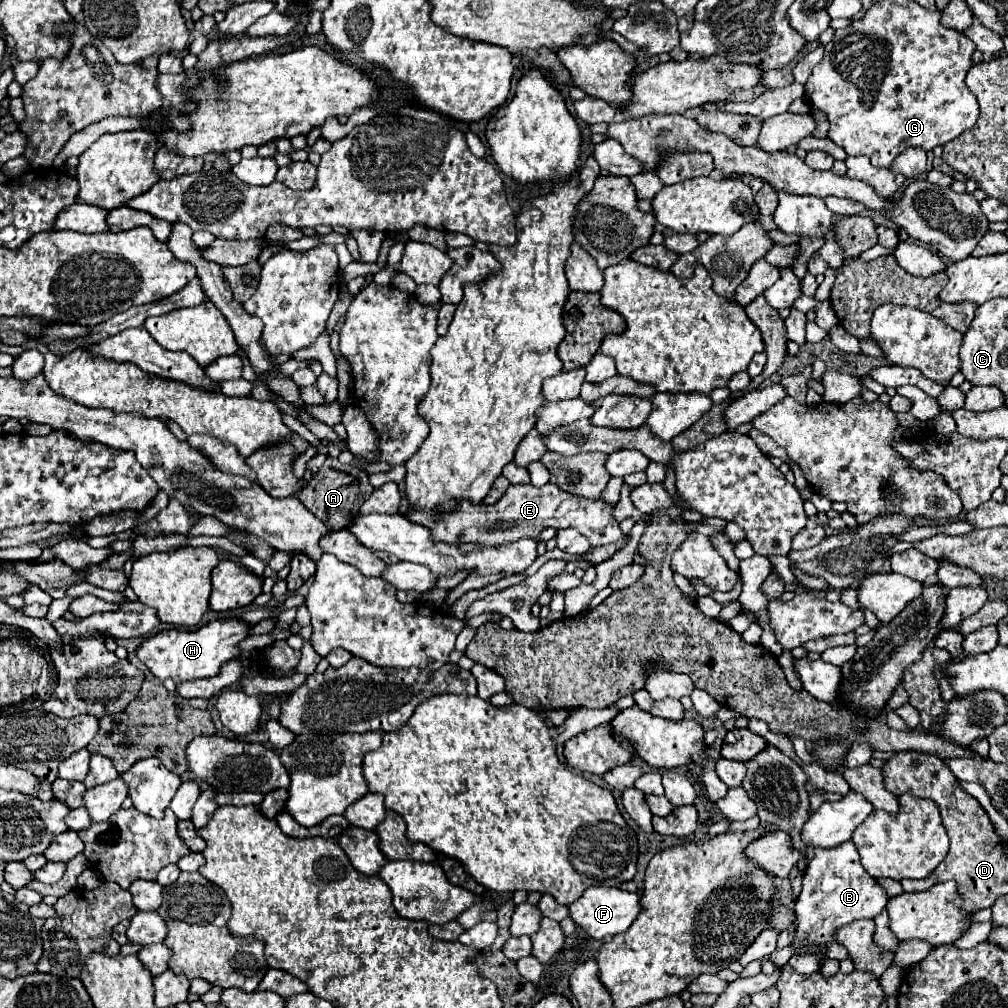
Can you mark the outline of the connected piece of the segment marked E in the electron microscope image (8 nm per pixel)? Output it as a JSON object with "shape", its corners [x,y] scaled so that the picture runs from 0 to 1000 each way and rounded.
{"shape":[[[551,480],[529,482],[505,482],[495,498],[483,500],[467,500],[467,496],[455,498],[451,508],[443,508],[439,512],[432,512],[432,508],[412,508],[404,506],[404,514],[412,520],[420,520],[428,524],[428,534],[439,536],[443,540],[457,540],[457,538],[475,538],[475,540],[503,540],[507,536],[515,536],[517,532],[533,534],[539,524],[570,524],[574,526],[588,542],[600,542],[618,534],[614,520],[606,512],[608,502],[602,502],[598,496],[582,496],[568,490],[555,486]]]}

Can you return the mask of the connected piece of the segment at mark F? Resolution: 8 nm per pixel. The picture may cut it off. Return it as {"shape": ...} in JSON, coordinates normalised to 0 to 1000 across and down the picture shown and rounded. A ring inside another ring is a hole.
{"shape":[[[600,879],[582,881],[580,887],[564,899],[564,909],[568,911],[568,915],[576,919],[578,925],[588,933],[600,933],[600,929],[610,929],[620,925],[628,917],[634,905],[636,905],[636,897],[632,887],[614,881],[600,881]]]}

